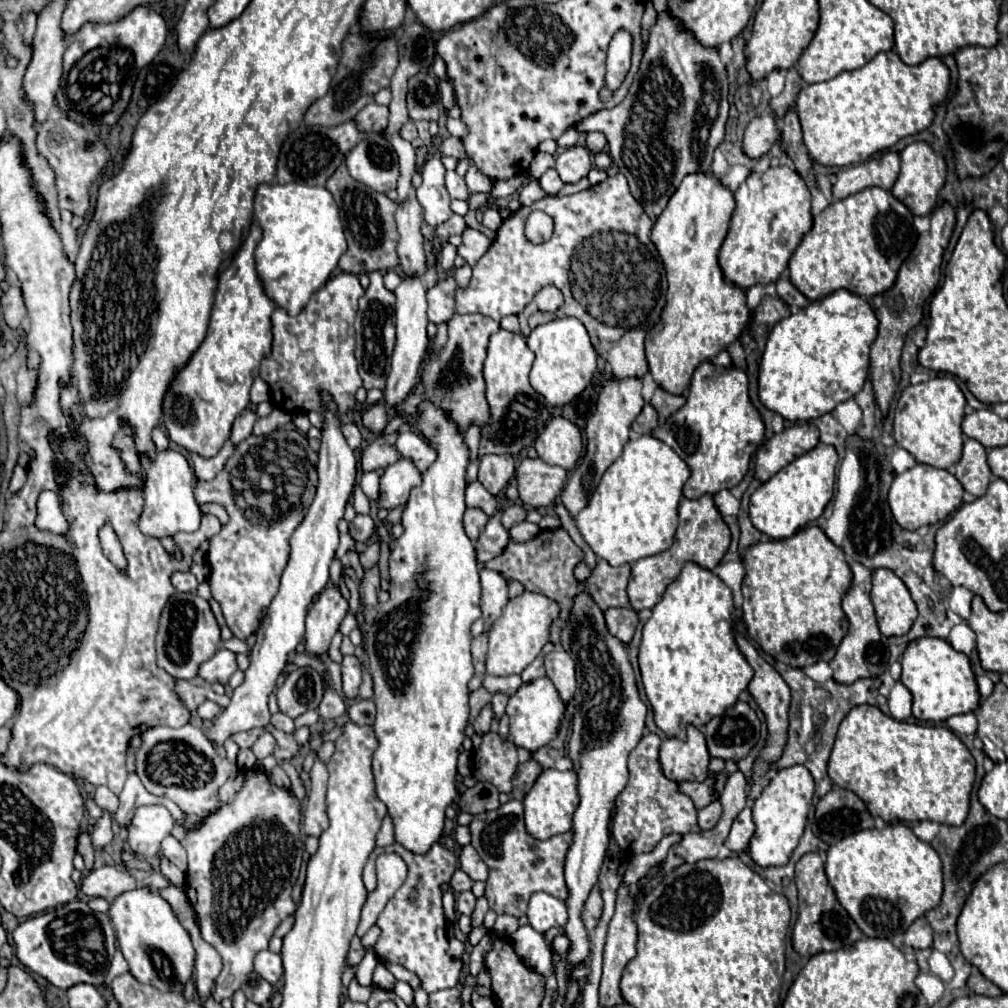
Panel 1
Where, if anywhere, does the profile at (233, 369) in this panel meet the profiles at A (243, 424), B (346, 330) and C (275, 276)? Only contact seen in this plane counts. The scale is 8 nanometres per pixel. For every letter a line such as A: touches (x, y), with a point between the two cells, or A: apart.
A: touches (234, 420)
B: touches (271, 342)
C: touches (256, 268)

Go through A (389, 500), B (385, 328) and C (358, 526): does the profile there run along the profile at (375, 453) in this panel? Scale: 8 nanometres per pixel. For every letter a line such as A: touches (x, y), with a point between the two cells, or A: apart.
A: touches (392, 463)
B: apart
C: apart

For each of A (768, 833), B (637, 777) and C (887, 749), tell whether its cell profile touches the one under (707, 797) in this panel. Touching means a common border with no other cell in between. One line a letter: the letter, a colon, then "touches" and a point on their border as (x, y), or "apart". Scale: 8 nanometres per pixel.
A: apart
B: touches (688, 797)
C: apart

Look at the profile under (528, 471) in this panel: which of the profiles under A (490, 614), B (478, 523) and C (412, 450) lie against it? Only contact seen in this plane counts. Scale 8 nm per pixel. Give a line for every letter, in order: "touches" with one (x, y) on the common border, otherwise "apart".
A: apart
B: apart
C: apart

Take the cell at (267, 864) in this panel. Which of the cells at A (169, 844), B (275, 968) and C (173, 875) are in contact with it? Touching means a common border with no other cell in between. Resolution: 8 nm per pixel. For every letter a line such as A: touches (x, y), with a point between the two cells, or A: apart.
A: touches (185, 852)
B: touches (254, 957)
C: touches (184, 878)

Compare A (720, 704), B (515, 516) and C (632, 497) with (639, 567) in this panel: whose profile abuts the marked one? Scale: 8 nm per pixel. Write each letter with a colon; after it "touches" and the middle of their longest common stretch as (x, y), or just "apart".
A: touches (678, 575)
B: apart
C: touches (673, 537)

